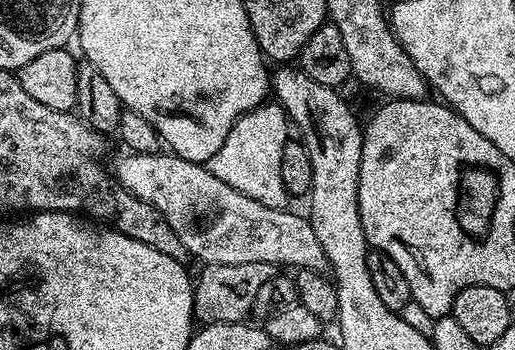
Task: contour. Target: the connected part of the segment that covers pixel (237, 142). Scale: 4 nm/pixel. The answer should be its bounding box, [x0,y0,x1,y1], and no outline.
[208,102,288,209]

